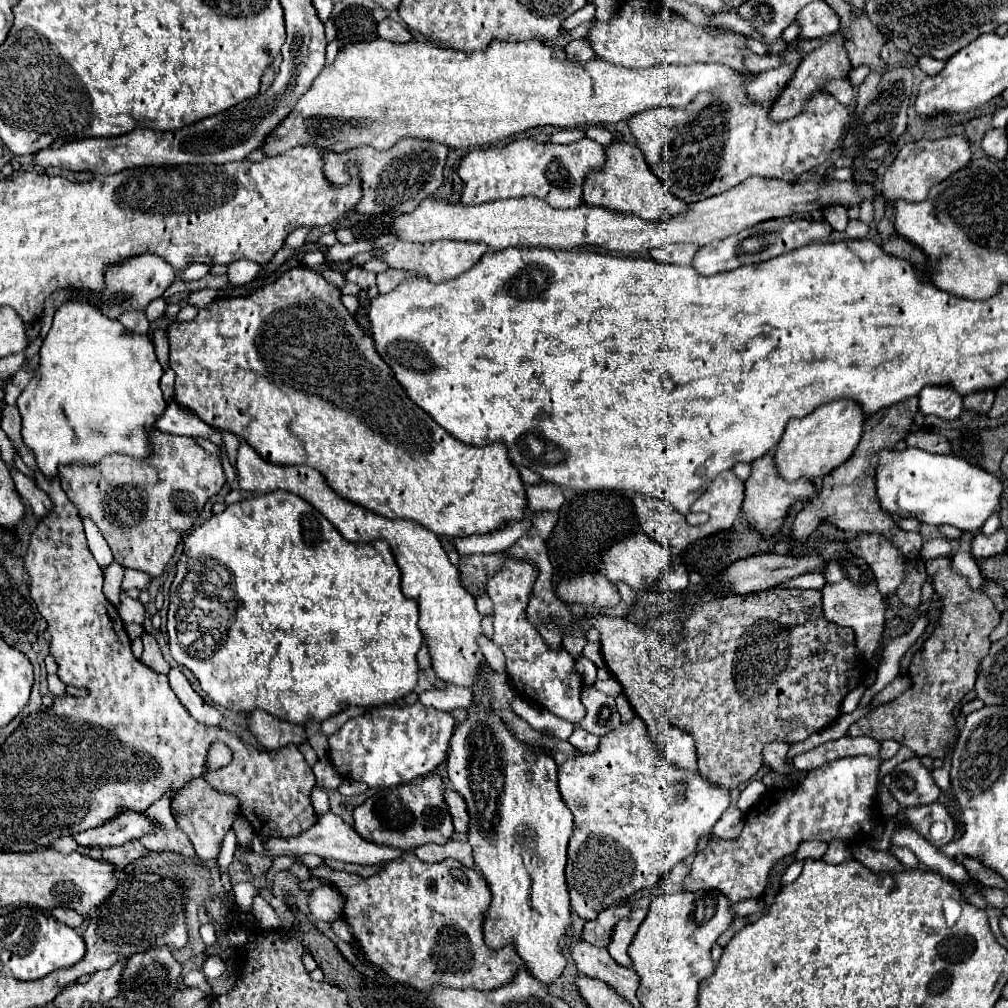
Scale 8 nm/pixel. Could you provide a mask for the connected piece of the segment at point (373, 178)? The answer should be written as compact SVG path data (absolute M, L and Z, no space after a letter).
M402 138L394 148L386 152L378 152L370 146L362 146L358 150L350 150L344 154L330 152L328 148L322 150L324 158L324 176L330 184L342 186L352 180L348 172L348 164L354 162L358 164L358 178L360 178L360 188L362 188L362 198L354 206L358 214L376 214L376 212L386 212L386 206L398 214L412 212L424 198L436 192L436 188L442 184L444 176L444 164L446 164L448 148L438 146L436 142L414 142L412 138Z

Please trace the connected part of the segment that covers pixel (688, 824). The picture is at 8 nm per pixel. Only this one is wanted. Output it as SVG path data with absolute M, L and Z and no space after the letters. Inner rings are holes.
M638 716L630 724L620 724L616 732L602 736L596 752L564 762L558 774L558 788L566 806L574 814L574 832L568 842L566 864L570 906L584 920L594 920L604 908L618 904L638 890L656 886L666 872L694 852L700 836L712 834L714 824L730 804L728 790L710 786L698 776L698 772L676 768L658 754ZM676 782L686 784L684 804L674 802L672 788Z

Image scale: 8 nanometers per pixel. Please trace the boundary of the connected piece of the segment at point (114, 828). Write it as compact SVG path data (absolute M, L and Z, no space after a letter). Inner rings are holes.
M128 808L128 810L122 810L120 814L116 814L114 818L110 818L106 824L76 834L74 840L82 846L100 846L100 848L122 846L126 842L152 834L160 828L162 826L158 822L154 822L152 818L148 818L144 812L136 812L136 810Z

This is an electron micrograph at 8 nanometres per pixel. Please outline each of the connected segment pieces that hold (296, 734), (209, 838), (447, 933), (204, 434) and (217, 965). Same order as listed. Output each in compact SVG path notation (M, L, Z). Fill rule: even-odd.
M252 712L248 716L248 726L256 740L268 750L278 750L288 744L298 746L306 738L304 726L290 726L266 712Z
M194 778L184 788L178 790L172 798L172 816L176 820L176 826L190 838L194 844L196 856L202 860L214 860L220 852L220 842L224 834L230 830L234 820L240 816L240 800L234 794L218 792L202 778Z
M404 852L398 860L392 860L380 874L370 878L362 878L358 874L348 872L334 872L326 866L314 868L312 876L320 876L334 882L338 892L346 898L344 920L350 924L364 956L372 964L382 968L390 978L400 984L410 984L418 992L430 994L430 988L434 986L490 992L512 982L516 972L524 964L514 946L506 944L494 950L484 940L484 922L492 904L492 892L478 868L466 868L454 860L426 864L420 862L414 852ZM430 882L436 884L434 890L430 890Z
M172 402L164 414L156 422L158 430L164 430L168 434L188 436L188 438L204 438L210 440L210 436L216 432L212 426L202 422L196 414L192 414L188 408Z
M210 956L206 962L204 962L204 968L202 968L206 980L216 980L224 974L224 962L218 958L218 956Z

